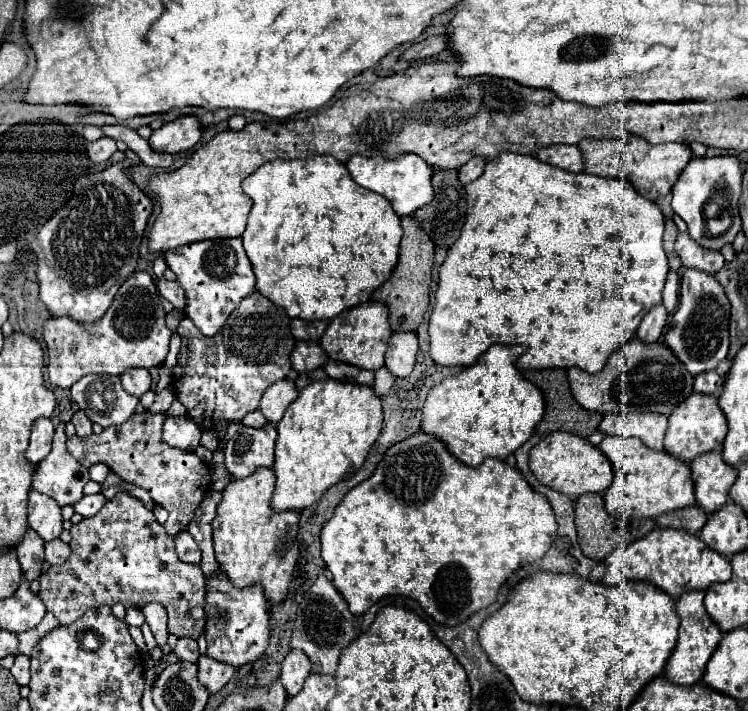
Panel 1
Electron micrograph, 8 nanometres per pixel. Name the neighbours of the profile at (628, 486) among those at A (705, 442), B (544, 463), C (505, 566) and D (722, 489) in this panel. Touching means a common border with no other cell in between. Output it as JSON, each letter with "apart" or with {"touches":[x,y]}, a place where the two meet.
{"A":{"touches":[676,457]},"B":{"touches":[611,466]},"C":"apart","D":{"touches":[692,484]}}

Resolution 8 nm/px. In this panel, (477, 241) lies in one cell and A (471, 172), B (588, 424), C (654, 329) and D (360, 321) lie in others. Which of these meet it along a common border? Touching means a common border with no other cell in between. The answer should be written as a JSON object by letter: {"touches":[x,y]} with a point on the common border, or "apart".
{"A":{"touches":[479,176]},"B":{"touches":[542,369]},"C":{"touches":[645,315]},"D":"apart"}

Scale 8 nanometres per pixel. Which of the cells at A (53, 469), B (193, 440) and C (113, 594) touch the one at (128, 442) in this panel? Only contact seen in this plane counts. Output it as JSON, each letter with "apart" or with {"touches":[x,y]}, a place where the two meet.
{"A":{"touches":[73,456]},"B":{"touches":[172,445]},"C":{"touches":[167,532]}}

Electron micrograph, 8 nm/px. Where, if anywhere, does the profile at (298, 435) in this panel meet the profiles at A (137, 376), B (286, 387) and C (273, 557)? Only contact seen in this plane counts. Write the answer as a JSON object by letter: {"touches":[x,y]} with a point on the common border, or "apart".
{"A":"apart","B":{"touches":[287,408]},"C":{"touches":[271,496]}}

